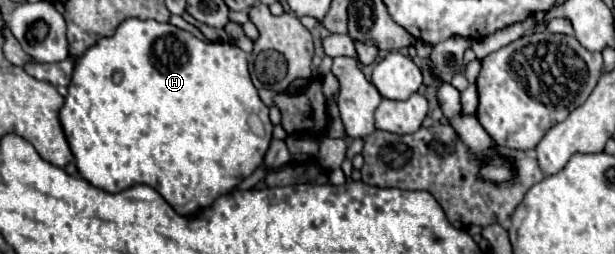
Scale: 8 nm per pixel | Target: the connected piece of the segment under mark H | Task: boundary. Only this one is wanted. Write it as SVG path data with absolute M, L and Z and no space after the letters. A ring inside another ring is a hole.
M128 19L122 21L116 29L116 33L112 37L100 37L100 41L96 41L96 45L92 45L92 49L88 49L88 53L82 53L80 57L76 57L74 61L74 71L72 71L72 81L68 85L68 95L66 95L66 103L60 111L60 123L64 127L66 139L70 143L70 149L76 157L76 167L80 171L80 175L90 181L94 187L104 189L106 193L120 193L132 185L144 183L154 187L178 213L182 215L190 215L194 213L198 207L208 207L212 205L212 201L228 191L232 191L242 179L250 177L264 161L264 155L268 151L268 145L272 141L272 123L268 119L268 107L260 101L258 91L250 79L250 71L248 71L248 59L246 53L234 45L234 43L206 43L198 37L194 37L192 33L178 29L170 23L158 23L152 19ZM114 71L122 71L124 79L120 83L112 81L112 73ZM250 113L258 115L258 119L262 121L264 127L264 135L256 135L250 125L248 125L248 117Z

